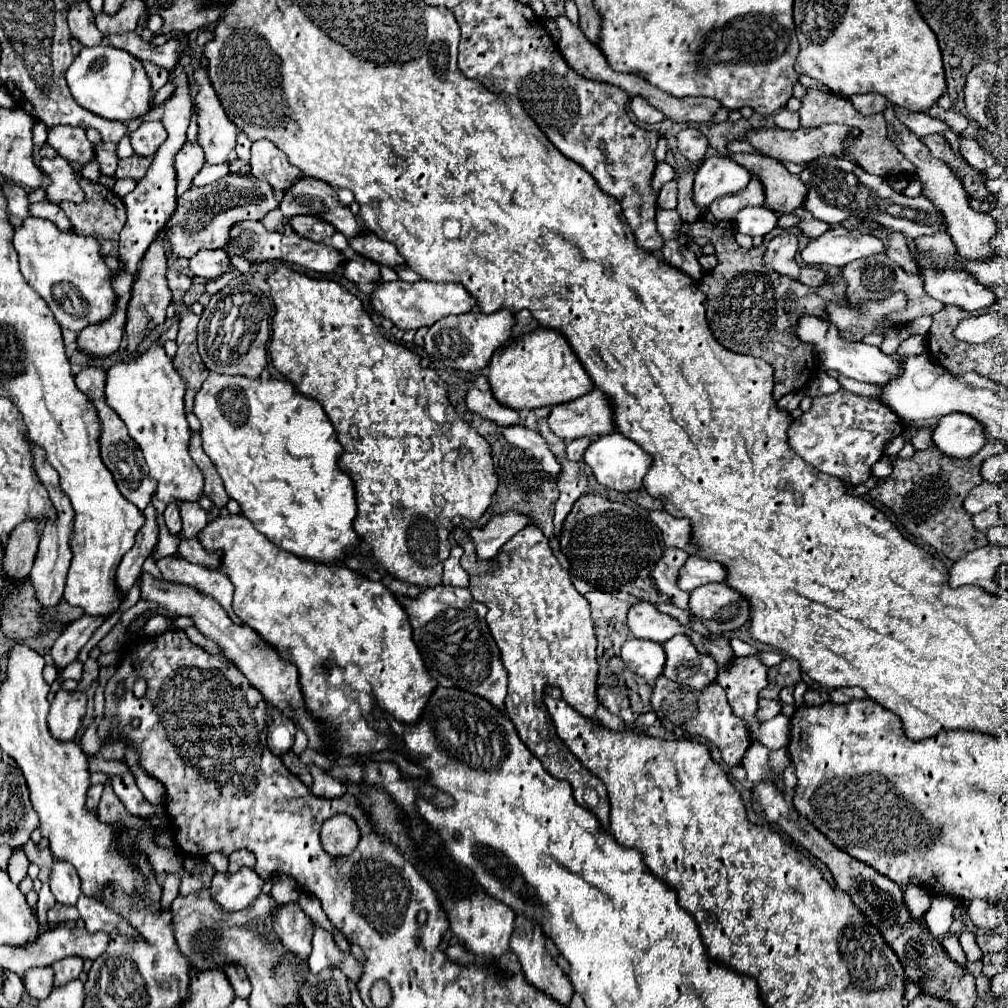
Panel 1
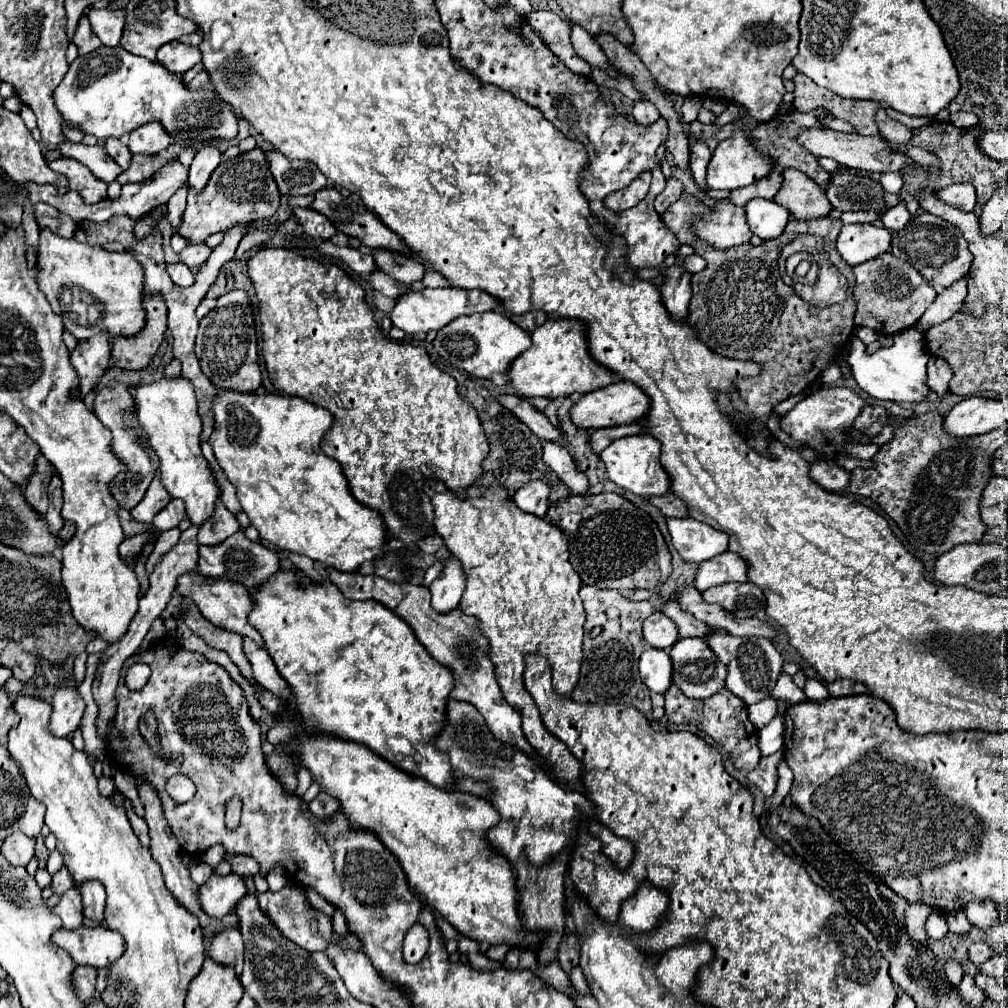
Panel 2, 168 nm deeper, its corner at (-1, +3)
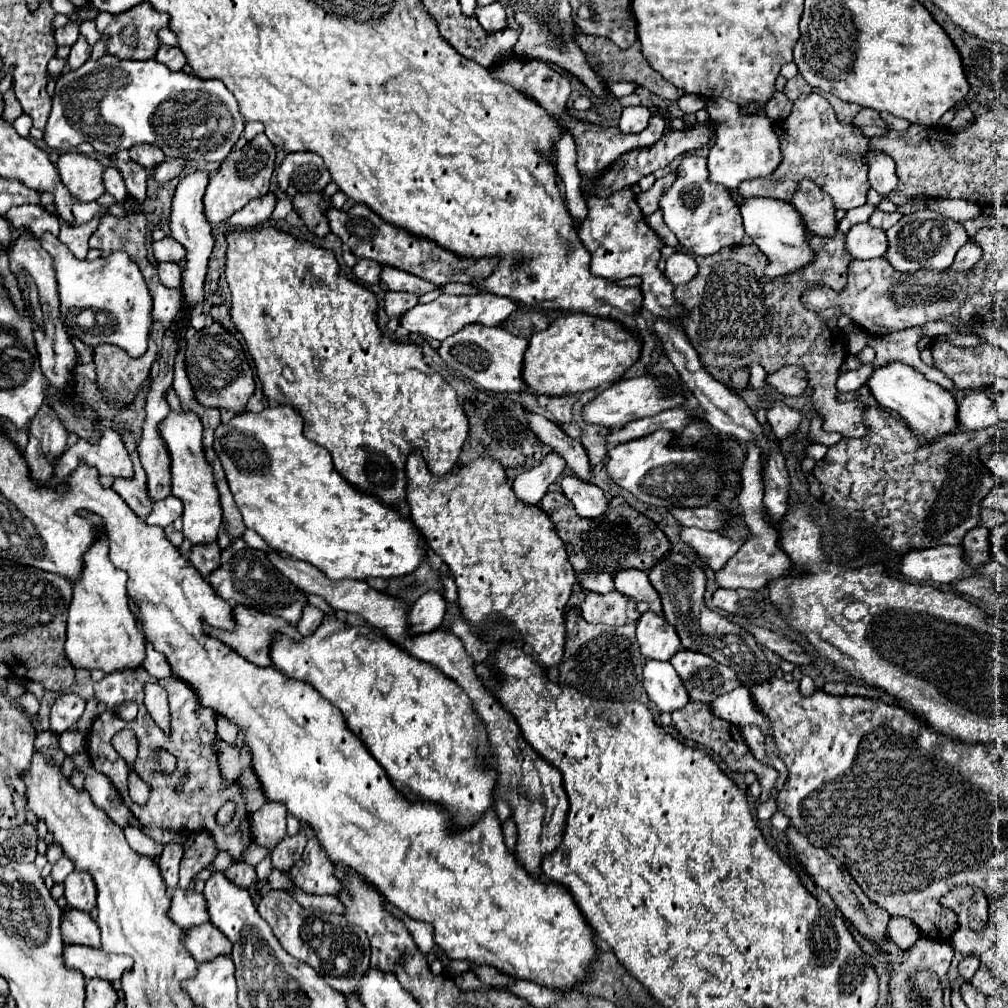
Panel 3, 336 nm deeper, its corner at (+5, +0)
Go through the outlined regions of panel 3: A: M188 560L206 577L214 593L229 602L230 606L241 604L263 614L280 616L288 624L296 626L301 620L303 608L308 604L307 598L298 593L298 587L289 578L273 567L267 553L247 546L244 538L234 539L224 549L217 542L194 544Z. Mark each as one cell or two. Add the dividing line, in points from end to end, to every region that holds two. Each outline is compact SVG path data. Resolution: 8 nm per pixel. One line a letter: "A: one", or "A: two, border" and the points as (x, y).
A: two, border (222, 549), (216, 568), (205, 576)

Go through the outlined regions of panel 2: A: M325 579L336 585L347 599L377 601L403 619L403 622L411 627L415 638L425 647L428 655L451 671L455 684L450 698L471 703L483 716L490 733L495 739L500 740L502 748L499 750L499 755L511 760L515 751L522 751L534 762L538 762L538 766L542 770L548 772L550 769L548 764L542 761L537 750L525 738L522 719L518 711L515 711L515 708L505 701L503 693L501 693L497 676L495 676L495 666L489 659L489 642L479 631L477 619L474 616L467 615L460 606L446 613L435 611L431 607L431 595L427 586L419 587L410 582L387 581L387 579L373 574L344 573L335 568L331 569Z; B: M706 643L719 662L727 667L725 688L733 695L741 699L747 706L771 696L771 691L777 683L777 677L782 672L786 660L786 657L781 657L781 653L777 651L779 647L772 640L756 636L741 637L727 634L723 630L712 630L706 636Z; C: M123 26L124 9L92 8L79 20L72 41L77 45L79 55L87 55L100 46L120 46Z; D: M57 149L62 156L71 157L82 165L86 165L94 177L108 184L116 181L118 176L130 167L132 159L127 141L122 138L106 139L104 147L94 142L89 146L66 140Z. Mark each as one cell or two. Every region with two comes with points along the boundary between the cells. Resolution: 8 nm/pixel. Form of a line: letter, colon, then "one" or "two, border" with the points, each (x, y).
A: one
B: one
C: two, border (86, 15), (92, 31), (102, 45)
D: two, border (104, 147), (104, 150), (123, 170)

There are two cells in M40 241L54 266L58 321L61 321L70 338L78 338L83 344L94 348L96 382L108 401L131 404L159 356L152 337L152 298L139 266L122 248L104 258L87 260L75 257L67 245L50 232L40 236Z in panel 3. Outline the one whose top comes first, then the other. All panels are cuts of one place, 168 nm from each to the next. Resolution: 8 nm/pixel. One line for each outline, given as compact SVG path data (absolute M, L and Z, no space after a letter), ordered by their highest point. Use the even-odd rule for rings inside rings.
M50 232L40 236L40 241L53 262L58 288L58 321L66 334L93 348L114 345L132 358L145 354L154 324L150 318L152 298L139 266L129 255L117 248L104 258L80 259Z
M152 334L148 335L148 347L145 354L140 355L139 358L132 358L125 350L118 349L114 345L105 344L96 346L93 349L93 362L96 367L96 382L101 388L103 394L112 403L119 403L128 405L133 402L139 386L142 386L144 381L150 376L150 370L154 361L159 356L158 348L155 345Z

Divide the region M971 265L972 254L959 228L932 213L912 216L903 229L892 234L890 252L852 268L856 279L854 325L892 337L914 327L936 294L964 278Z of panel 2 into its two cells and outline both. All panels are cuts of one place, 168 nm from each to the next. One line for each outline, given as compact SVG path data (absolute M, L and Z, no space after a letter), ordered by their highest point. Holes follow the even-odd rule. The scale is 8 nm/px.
M928 212L912 216L903 229L892 234L890 253L913 265L920 275L931 282L936 294L964 278L972 265L972 254L961 230L941 216Z
M885 252L876 259L870 259L853 268L855 277L853 296L856 301L854 325L869 327L880 336L894 336L896 333L914 327L936 298L936 291L923 275L908 262Z

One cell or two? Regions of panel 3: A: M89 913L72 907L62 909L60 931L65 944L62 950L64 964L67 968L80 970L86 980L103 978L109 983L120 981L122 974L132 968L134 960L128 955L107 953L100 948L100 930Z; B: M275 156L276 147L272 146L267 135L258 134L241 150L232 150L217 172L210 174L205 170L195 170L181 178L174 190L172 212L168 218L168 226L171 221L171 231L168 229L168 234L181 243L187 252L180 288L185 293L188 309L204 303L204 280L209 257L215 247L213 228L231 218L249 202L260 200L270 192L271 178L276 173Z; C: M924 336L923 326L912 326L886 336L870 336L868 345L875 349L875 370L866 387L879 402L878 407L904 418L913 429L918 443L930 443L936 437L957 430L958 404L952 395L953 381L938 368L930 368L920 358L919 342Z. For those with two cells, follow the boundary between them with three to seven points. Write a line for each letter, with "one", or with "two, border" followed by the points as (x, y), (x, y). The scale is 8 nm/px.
A: two, border (65, 945), (80, 943), (99, 947)
B: two, border (210, 174), (202, 203), (205, 220), (213, 227)
C: two, border (875, 367), (886, 362), (902, 360), (912, 365), (929, 380), (951, 391)

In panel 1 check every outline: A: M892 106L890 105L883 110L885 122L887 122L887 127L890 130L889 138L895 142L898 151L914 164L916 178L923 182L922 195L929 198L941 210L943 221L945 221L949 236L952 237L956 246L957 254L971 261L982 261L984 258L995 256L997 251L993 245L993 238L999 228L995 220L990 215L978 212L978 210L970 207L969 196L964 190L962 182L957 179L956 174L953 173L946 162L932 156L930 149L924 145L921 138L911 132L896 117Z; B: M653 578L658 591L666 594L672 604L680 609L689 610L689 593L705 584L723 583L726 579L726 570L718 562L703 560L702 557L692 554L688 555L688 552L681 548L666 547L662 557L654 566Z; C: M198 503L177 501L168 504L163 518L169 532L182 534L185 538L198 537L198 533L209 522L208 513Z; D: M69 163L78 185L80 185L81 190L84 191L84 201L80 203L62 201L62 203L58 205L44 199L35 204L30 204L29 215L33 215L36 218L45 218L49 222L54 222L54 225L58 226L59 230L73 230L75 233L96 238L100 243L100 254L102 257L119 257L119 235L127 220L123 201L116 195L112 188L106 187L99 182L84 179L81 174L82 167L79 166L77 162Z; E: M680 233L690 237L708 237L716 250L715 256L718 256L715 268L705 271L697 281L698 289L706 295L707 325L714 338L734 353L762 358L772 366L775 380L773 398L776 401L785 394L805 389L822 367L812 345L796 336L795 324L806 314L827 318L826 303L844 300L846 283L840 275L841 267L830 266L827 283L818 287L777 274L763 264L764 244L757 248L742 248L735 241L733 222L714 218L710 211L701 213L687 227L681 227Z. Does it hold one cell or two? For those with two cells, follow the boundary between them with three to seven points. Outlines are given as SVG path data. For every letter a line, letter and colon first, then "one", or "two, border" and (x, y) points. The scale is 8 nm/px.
A: one
B: two, border (689, 555), (680, 566), (676, 576), (676, 584), (681, 589), (689, 592)
C: two, border (175, 502), (182, 524), (181, 533)
D: two, border (59, 205), (68, 218), (71, 229)
E: one

